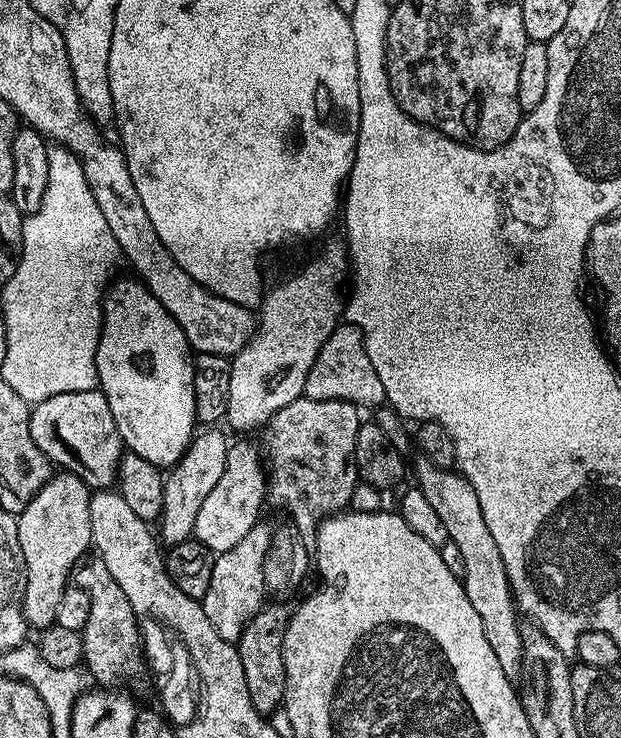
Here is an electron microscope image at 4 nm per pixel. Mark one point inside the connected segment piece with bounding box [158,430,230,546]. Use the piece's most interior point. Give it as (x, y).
(186, 483)

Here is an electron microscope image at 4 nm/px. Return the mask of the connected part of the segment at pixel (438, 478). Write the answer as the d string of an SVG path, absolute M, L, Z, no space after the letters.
M417 455L415 459L415 483L422 494L426 494L430 506L434 506L438 518L442 518L442 526L446 526L448 539L454 542L454 546L458 546L458 550L462 550L462 583L466 598L470 598L470 606L474 606L474 610L478 610L482 618L486 642L490 642L494 658L498 658L498 666L502 666L502 674L506 674L510 681L519 681L524 663L521 617L518 615L518 605L512 594L506 566L502 562L502 554L498 554L498 542L494 542L494 534L490 534L490 526L486 526L482 506L478 506L478 494L474 494L474 486L470 486L470 482L459 471L434 466L434 462L430 462L425 456Z

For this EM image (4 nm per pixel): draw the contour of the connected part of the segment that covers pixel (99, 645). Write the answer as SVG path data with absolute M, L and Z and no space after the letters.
M88 558L75 569L75 587L88 595L88 617L82 633L83 663L91 673L91 679L100 686L124 686L127 680L145 675L145 660L141 651L141 621L130 606L130 598L122 586L106 570L106 562Z

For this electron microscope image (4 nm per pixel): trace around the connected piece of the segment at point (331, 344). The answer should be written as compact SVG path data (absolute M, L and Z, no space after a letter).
M342 322L334 330L334 334L326 338L322 350L318 350L318 356L314 358L314 366L310 366L310 374L306 374L304 396L309 400L350 402L364 410L372 410L385 403L382 381L370 363L362 330L358 330L356 324Z

